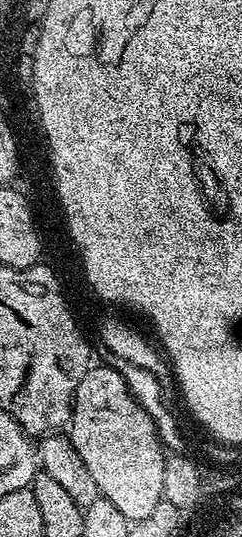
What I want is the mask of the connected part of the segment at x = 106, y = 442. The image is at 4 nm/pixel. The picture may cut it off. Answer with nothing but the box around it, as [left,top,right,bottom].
[68,365,167,521]

